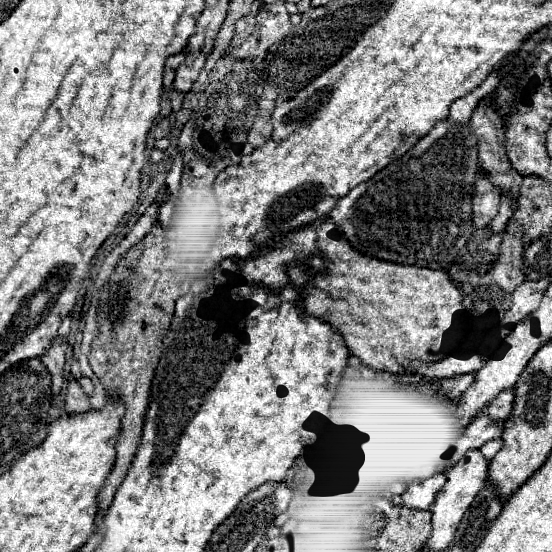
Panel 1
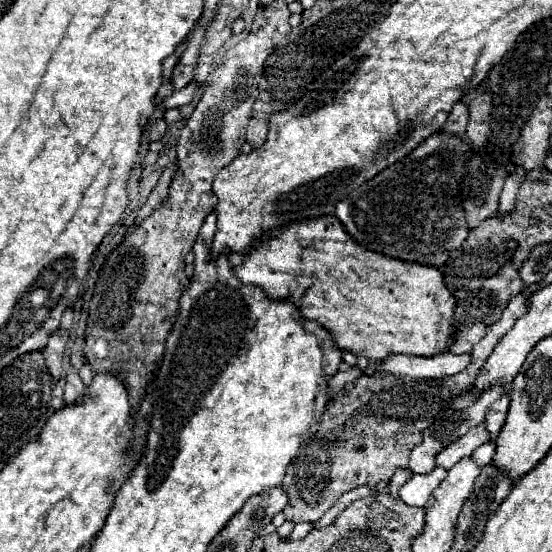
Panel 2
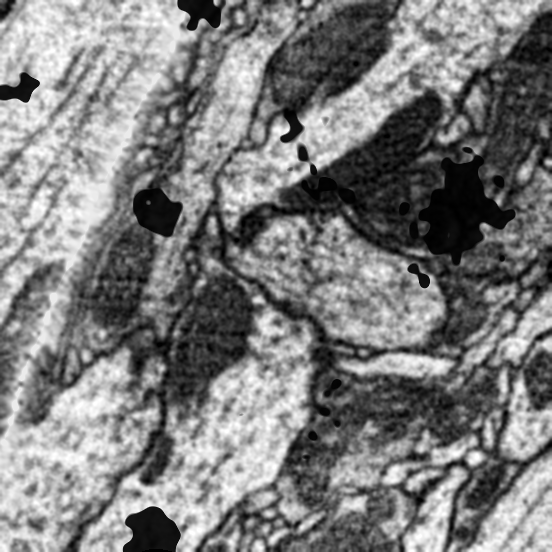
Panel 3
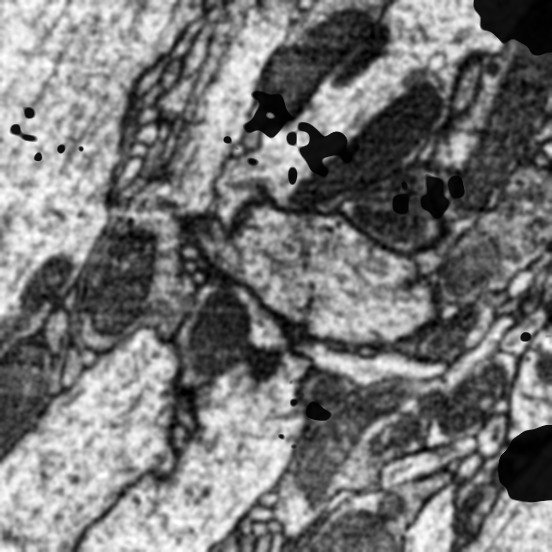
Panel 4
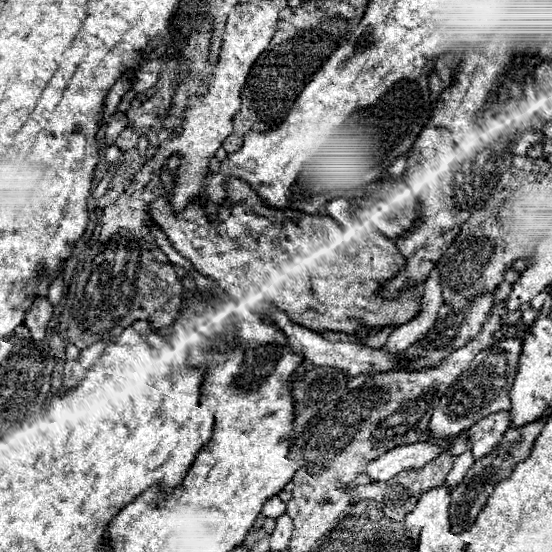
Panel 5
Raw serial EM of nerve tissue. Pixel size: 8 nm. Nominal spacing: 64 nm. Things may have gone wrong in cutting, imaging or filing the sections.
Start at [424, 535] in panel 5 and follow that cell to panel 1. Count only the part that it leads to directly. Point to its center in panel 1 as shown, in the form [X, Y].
[463, 484]

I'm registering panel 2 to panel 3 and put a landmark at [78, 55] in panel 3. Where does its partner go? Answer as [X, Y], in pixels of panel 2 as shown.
[77, 48]

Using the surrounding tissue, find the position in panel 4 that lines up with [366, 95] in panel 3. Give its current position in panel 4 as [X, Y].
[360, 97]

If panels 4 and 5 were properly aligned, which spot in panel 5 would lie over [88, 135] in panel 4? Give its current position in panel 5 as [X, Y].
[72, 136]

